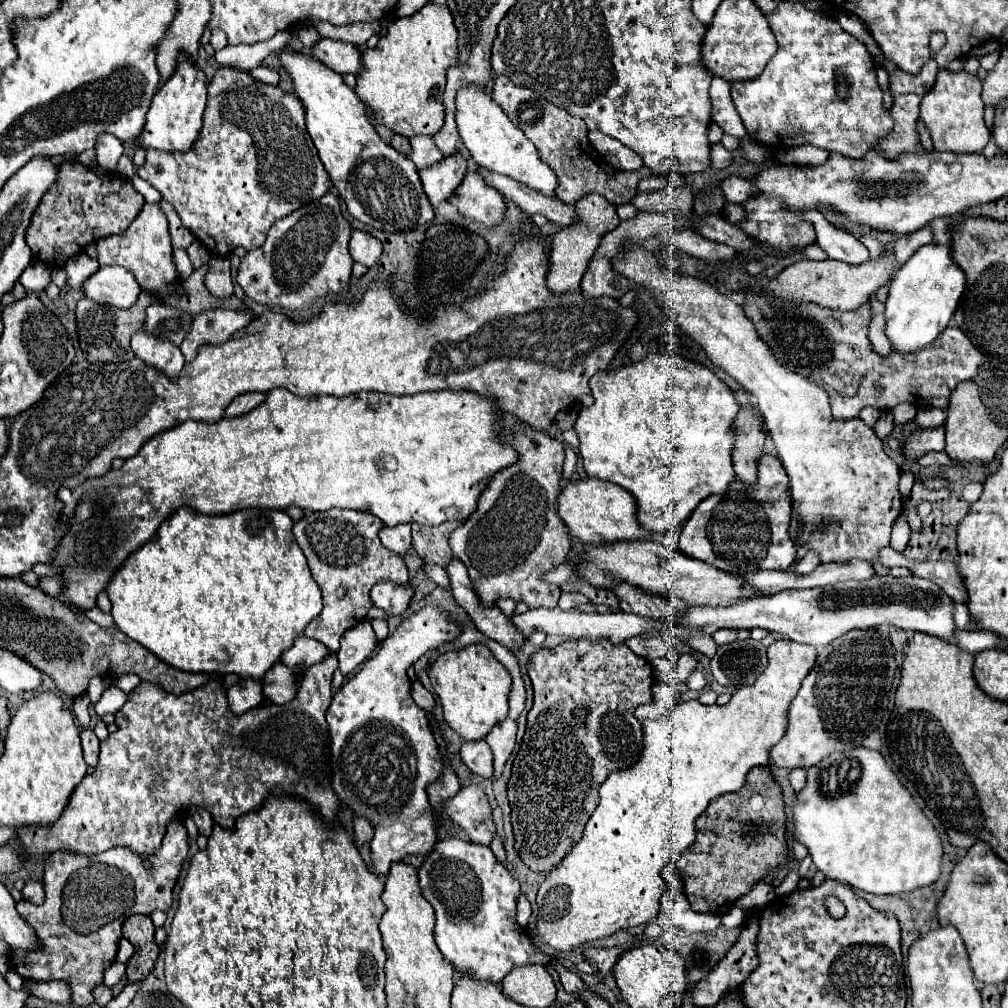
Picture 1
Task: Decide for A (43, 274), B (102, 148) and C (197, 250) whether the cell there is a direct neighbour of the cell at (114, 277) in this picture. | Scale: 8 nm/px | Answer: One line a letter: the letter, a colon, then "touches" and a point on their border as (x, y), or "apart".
A: apart
B: apart
C: apart

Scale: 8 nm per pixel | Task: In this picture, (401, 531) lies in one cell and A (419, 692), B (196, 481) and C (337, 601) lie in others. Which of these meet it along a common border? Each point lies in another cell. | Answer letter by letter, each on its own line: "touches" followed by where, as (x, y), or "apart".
A: apart
B: touches (397, 524)
C: touches (386, 546)

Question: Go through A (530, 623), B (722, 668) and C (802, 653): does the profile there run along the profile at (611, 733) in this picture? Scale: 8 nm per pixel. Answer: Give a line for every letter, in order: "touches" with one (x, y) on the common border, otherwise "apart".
A: touches (597, 639)
B: apart
C: touches (599, 797)

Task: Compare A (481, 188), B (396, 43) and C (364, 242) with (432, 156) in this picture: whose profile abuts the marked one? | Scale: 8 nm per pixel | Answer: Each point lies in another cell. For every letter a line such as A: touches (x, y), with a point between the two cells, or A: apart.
A: apart
B: touches (421, 135)
C: apart

